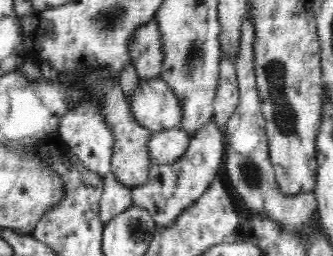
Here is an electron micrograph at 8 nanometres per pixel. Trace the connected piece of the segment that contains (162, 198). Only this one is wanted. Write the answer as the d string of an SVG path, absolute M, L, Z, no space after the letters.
M211 115L211 119L190 139L186 152L177 162L151 165L148 180L131 187L133 205L147 209L157 226L166 229L175 224L175 219L207 191L212 181L215 181L219 167L225 160L225 144L223 127L218 127Z

